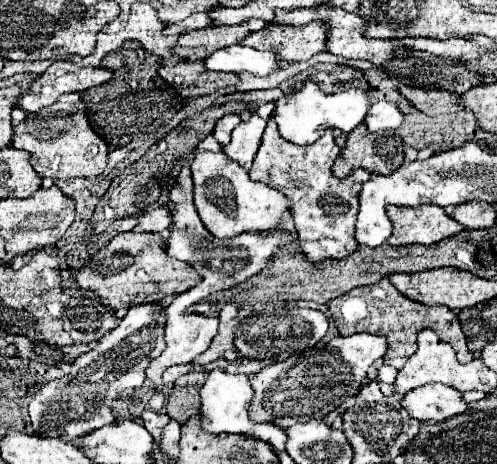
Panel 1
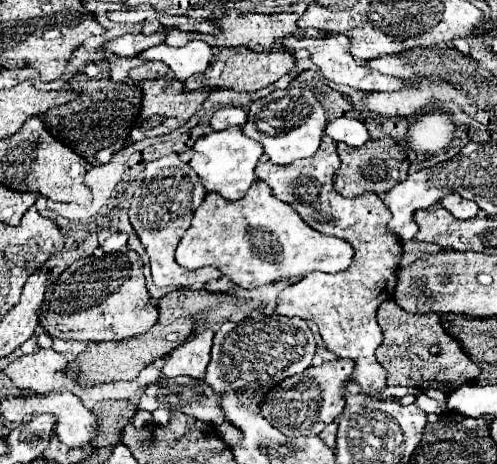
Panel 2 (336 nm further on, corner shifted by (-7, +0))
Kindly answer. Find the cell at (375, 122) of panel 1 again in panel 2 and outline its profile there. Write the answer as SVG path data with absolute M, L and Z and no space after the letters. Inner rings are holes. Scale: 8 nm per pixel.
M347 117L331 119L327 123L325 135L331 137L335 143L347 143L353 147L359 147L369 141L369 133L365 125L359 119L347 119Z

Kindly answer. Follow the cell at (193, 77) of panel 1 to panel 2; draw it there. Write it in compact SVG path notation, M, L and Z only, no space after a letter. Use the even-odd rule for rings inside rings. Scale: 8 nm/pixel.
M163 77L159 79L151 79L151 81L143 81L141 83L143 89L143 105L141 105L141 113L139 113L139 123L135 129L131 129L127 143L137 143L145 137L159 137L159 135L167 135L173 129L185 125L189 121L189 117L193 113L197 113L205 101L205 97L209 95L207 89L203 91L183 91L183 83L179 83L177 79L167 81Z

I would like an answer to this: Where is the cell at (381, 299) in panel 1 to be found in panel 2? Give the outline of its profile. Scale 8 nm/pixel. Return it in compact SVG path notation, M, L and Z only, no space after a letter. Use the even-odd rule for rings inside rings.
M393 299L385 301L377 311L377 323L383 329L383 343L377 349L377 361L387 371L387 385L403 385L403 387L431 387L439 389L449 397L459 385L471 383L479 377L481 369L475 365L463 349L453 341L451 335L445 333L445 329L439 323L437 313L407 313L403 311ZM439 345L441 353L431 355L429 347Z

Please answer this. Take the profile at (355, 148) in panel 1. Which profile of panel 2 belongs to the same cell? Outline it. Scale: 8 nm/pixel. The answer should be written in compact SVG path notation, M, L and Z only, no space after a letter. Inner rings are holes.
M381 137L377 141L367 141L361 147L349 147L349 145L343 145L343 143L337 145L341 167L335 171L335 177L333 177L335 191L341 193L343 197L357 197L357 195L367 193L367 191L373 191L373 193L379 195L379 193L389 191L393 185L405 181L409 163L407 161L395 161L389 155L389 149L393 145L395 145L395 141L391 137Z

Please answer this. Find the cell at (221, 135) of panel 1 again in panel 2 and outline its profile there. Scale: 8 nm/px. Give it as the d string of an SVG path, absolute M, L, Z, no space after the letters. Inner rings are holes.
M221 107L213 113L209 125L213 131L221 131L225 127L231 127L231 125L239 125L243 127L247 121L247 113L239 107Z

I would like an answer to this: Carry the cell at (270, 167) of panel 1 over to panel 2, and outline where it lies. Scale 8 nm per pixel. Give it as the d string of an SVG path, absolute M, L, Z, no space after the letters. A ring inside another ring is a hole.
M323 137L323 145L319 145L317 153L307 159L299 159L289 165L275 165L267 157L261 157L255 167L257 179L265 181L277 199L289 203L309 227L325 235L341 237L355 249L355 263L347 271L335 275L309 273L299 283L283 289L277 297L275 313L313 321L331 353L341 359L355 361L353 379L363 389L377 391L385 387L385 369L375 359L375 349L383 341L375 313L383 301L393 299L403 247L393 233L387 233L391 213L375 193L345 199L333 189L333 171L341 165L335 149L337 143Z

